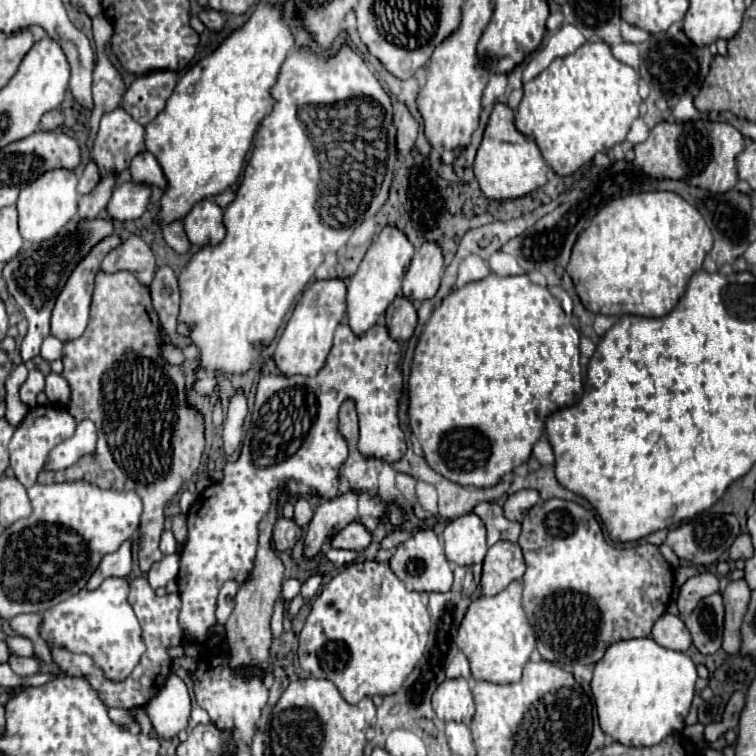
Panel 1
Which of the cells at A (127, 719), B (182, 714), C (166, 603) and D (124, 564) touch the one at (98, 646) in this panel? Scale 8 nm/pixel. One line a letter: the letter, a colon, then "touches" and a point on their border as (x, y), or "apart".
A: apart
B: apart
C: touches (92, 657)
D: touches (104, 580)

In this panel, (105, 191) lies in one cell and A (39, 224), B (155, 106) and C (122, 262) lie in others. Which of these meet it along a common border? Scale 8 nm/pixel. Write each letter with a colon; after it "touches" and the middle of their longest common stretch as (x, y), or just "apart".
A: touches (77, 205)
B: apart
C: apart

